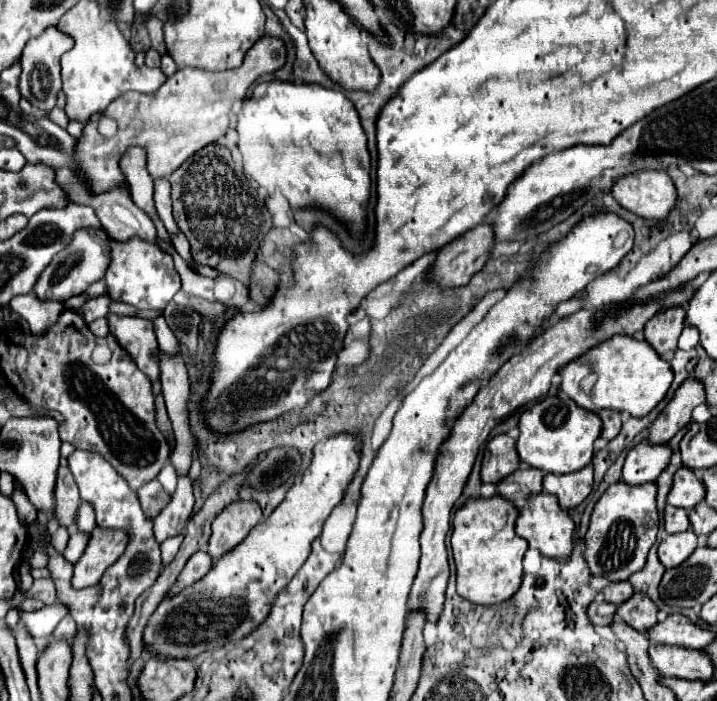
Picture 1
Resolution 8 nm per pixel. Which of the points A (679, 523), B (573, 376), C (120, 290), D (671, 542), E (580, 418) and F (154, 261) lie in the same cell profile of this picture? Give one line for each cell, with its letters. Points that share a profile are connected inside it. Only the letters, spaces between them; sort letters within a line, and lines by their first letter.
A
B
C F
D
E

